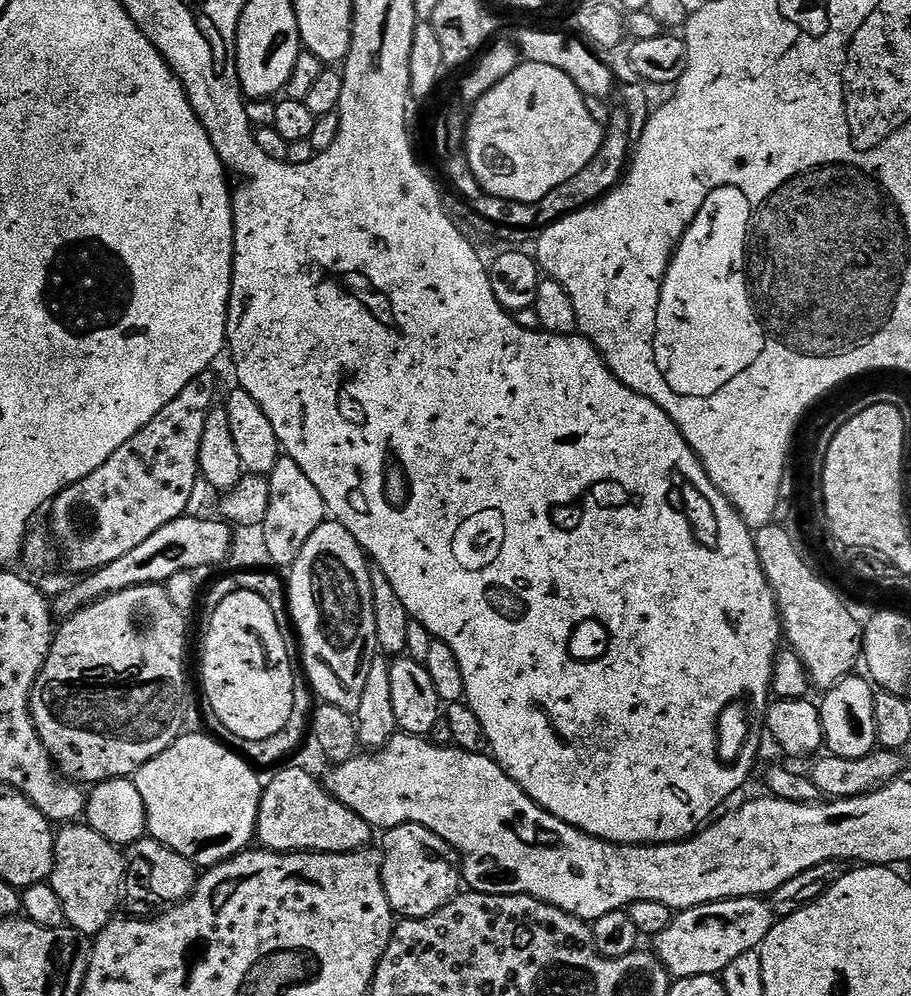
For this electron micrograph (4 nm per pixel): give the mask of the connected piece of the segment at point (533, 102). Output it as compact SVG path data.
M519 63L515 70L482 94L467 113L467 132L463 150L477 185L485 188L489 197L513 200L529 206L546 198L550 190L570 182L598 154L604 144L605 125L594 120L588 101L574 86L567 73L545 64Z

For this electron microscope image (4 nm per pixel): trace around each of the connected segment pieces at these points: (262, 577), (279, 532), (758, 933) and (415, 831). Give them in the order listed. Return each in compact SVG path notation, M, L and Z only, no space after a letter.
M240 570L235 573L236 582L234 584L236 588L245 588L262 598L266 598L270 610L274 613L274 619L278 622L278 630L282 630L282 642L286 642L286 654L290 654L290 670L294 674L294 714L290 714L290 722L286 722L286 726L282 726L282 730L278 730L278 734L274 734L274 738L262 742L250 742L246 738L232 736L230 730L226 730L226 726L222 726L222 722L218 722L216 716L209 715L207 717L209 728L207 728L207 731L212 739L218 740L221 744L231 748L233 752L244 757L253 766L276 763L276 765L279 765L284 762L279 762L279 760L286 759L303 740L306 740L306 733L310 728L310 717L314 707L314 693L308 683L308 673L304 671L300 638L296 635L296 625L292 623L292 614L288 611L286 584L281 577L279 580L272 572L276 573L272 570Z
M282 456L269 472L270 506L262 522L267 547L272 555L275 567L290 568L302 552L306 540L322 524L328 511L322 494L314 487L314 482L307 478L302 468L293 459Z
M739 896L702 906L685 908L672 917L670 926L654 938L654 955L676 980L720 976L741 954L755 952L770 934L774 923L772 905L758 896Z
M403 824L383 833L382 882L397 917L421 920L450 903L462 891L462 868L457 853L445 840L421 824Z

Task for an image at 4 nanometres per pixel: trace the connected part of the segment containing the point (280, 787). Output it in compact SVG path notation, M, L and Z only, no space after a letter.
M281 767L272 781L263 785L260 794L260 809L256 823L255 839L261 840L263 847L269 852L358 852L373 843L374 829L354 810L350 810L338 798L328 792L323 783L320 784L304 768Z

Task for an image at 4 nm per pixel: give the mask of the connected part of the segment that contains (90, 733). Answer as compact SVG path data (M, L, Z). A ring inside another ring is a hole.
M143 584L130 586L130 590L118 590L114 594L96 600L93 604L87 604L74 615L67 617L61 623L64 624L61 628L59 625L55 629L52 649L32 687L30 710L40 741L52 756L52 762L61 777L81 786L95 786L104 780L132 778L142 765L150 762L150 758L162 754L162 750L166 750L175 740L180 739L185 731L184 723L188 720L188 676L184 673L184 655L188 652L188 619L185 613L178 610L178 606L174 606L174 602L170 602L170 594L165 585Z

